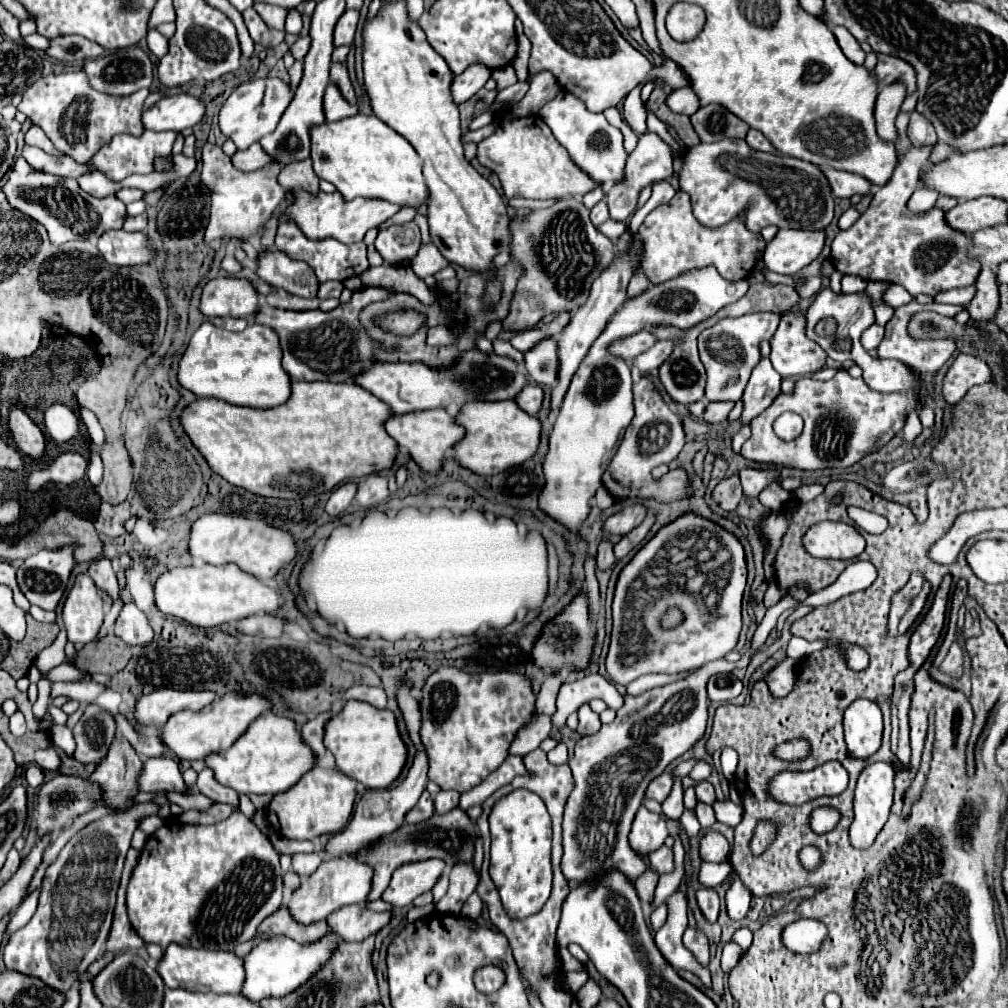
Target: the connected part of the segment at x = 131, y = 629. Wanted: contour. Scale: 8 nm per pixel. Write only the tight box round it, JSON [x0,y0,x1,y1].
[114,604,154,644]

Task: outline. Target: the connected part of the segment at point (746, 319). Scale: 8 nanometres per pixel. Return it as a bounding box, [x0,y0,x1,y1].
[698,312,782,402]

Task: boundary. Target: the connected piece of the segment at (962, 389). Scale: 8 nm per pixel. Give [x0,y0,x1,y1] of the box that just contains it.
[942,354,992,406]

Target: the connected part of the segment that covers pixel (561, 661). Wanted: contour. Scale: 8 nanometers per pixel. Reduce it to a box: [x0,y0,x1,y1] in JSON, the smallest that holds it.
[532,594,596,670]

